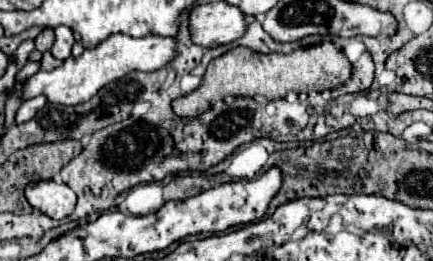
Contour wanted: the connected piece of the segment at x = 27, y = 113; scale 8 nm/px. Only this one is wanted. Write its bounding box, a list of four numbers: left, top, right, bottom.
[16,96,46,124]

